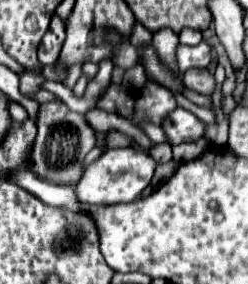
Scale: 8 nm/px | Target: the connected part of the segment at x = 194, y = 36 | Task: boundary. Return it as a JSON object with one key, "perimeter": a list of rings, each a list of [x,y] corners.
{"perimeter":[[[181,29],[179,41],[183,45],[197,45],[197,43],[201,43],[201,33],[199,31],[193,31],[193,29]]]}

